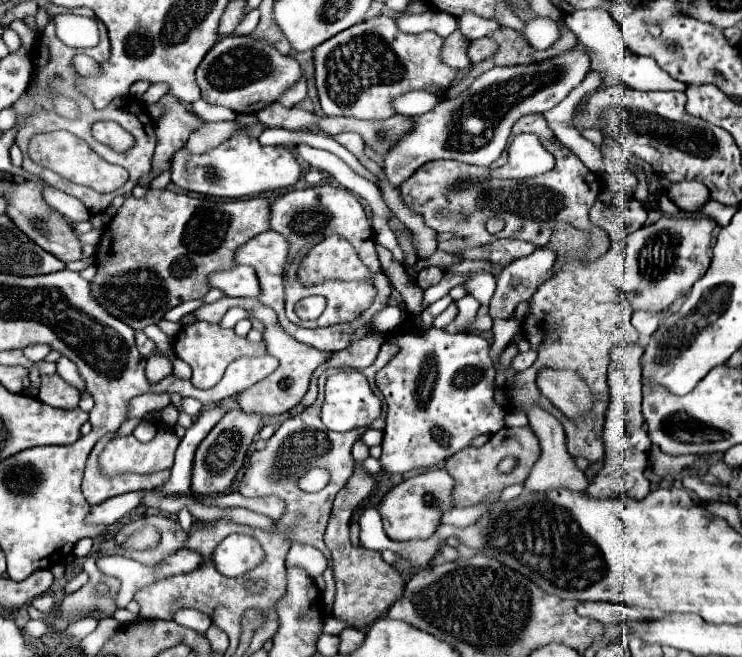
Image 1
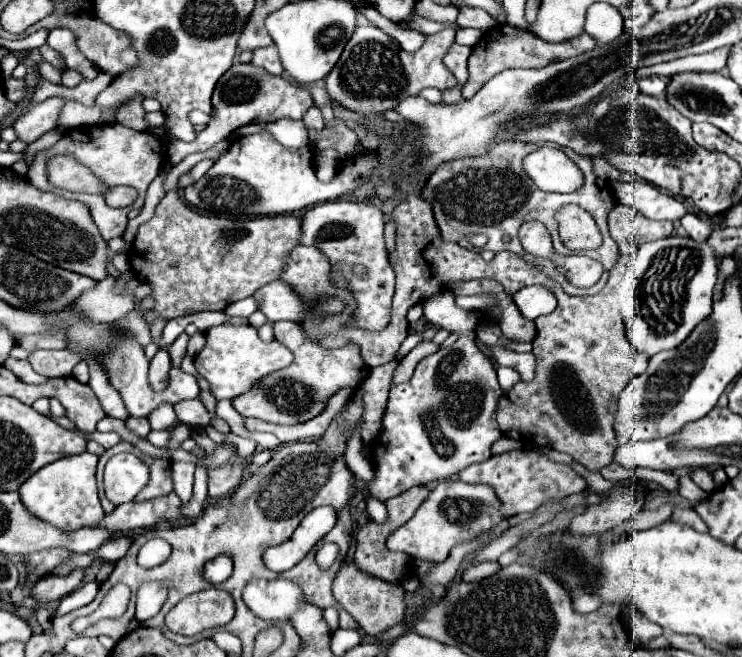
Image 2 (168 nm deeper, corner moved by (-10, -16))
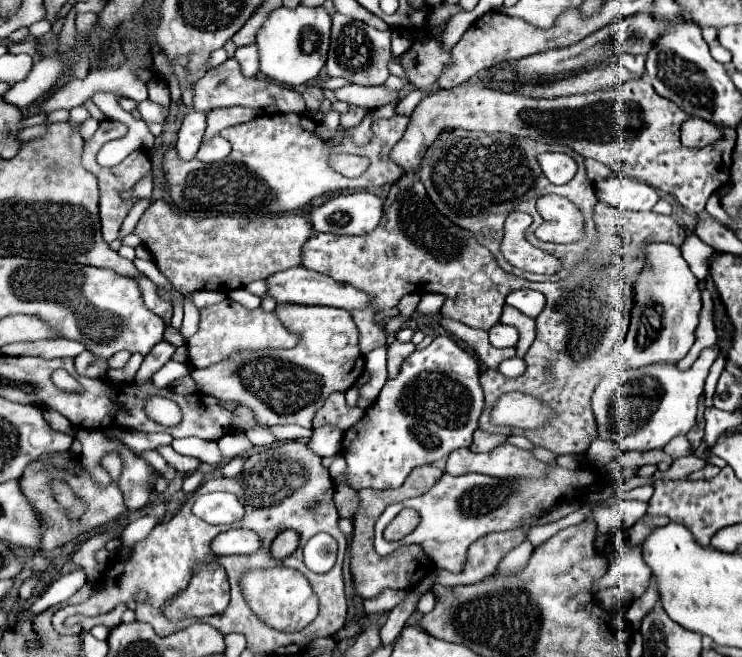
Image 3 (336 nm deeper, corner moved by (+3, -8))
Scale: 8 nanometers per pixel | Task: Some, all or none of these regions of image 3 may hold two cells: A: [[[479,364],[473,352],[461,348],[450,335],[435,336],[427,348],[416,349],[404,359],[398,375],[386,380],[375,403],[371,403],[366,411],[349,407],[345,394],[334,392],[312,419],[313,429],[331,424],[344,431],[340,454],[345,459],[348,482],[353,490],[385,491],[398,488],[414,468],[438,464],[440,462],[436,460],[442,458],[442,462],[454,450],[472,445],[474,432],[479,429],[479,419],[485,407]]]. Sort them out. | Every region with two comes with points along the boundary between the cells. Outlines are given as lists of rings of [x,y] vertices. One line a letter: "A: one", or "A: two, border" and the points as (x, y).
A: two, border (365, 411), (359, 420), (344, 431)

